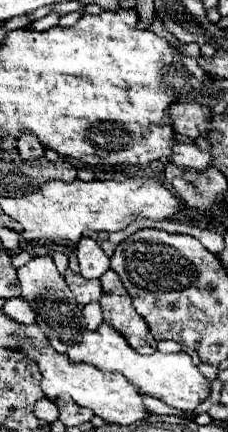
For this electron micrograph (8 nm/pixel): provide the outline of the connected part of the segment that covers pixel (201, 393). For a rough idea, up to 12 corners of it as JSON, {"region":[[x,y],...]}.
{"region":[[49,255],[21,267],[23,297],[59,353],[119,371],[193,413],[211,383],[185,351],[133,353],[83,313]]}

